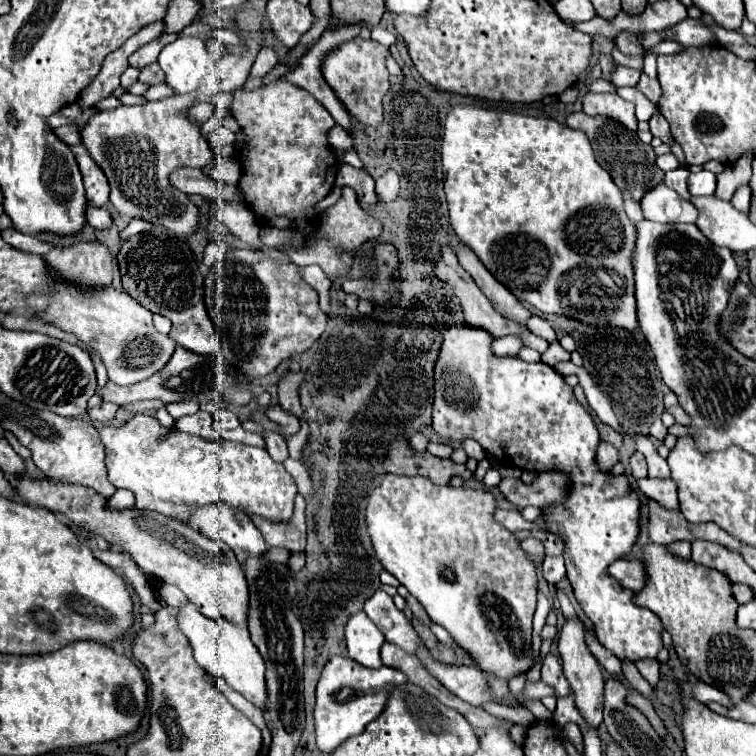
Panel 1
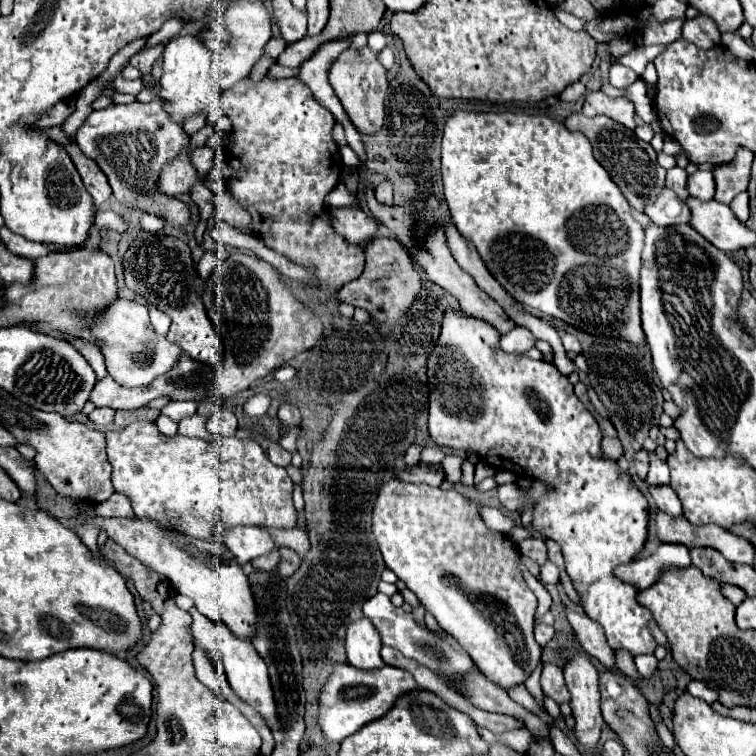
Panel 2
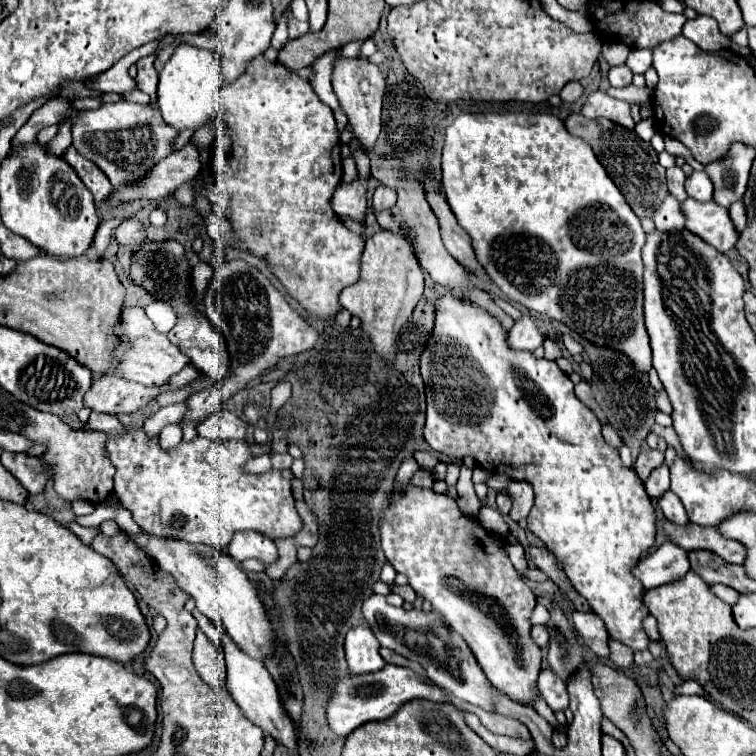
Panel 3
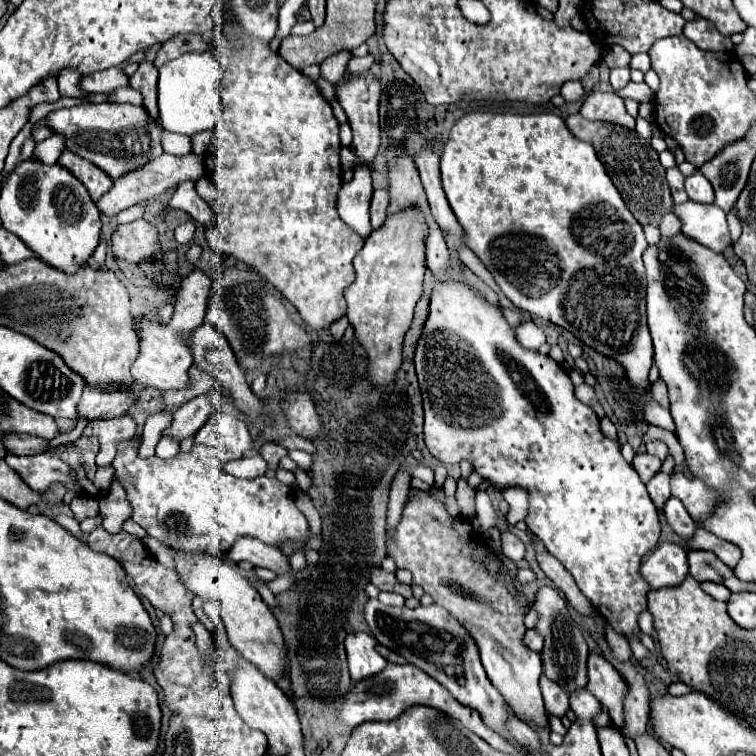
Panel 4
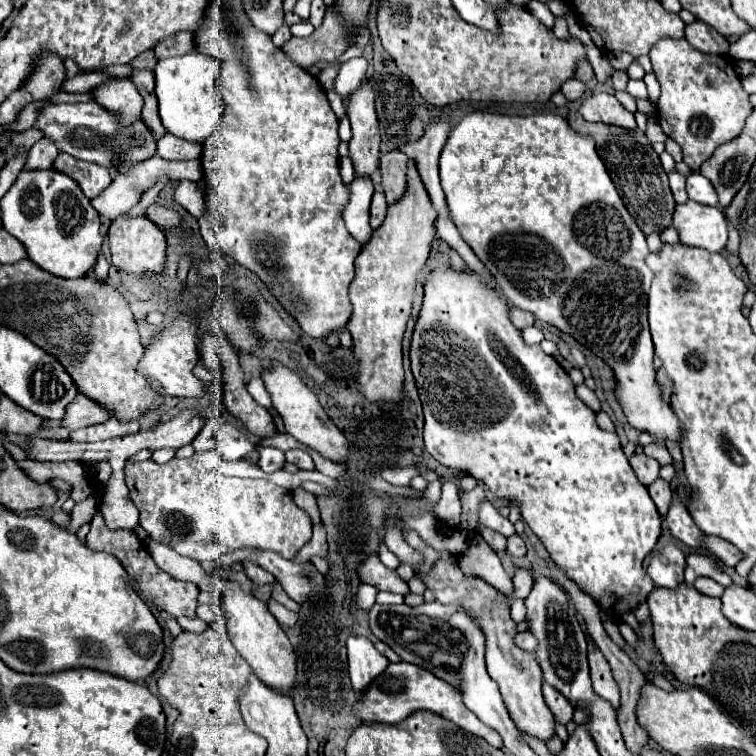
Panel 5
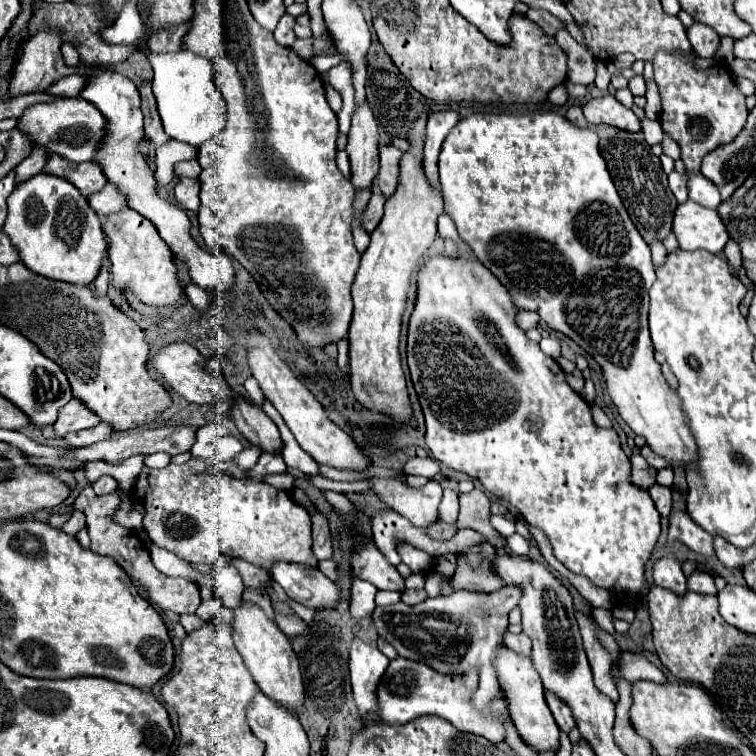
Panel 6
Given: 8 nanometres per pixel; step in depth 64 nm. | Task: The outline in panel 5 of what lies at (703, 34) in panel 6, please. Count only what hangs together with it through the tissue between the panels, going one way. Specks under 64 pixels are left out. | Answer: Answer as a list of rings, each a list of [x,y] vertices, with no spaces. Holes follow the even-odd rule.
[[[696,20],[686,26],[686,40],[702,54],[728,54],[728,42],[712,26]]]

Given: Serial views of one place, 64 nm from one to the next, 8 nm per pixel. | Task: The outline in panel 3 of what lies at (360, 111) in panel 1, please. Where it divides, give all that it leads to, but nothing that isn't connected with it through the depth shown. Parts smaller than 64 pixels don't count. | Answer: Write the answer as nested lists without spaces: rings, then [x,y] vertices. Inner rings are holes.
[[[362,58],[354,60],[342,60],[332,72],[332,84],[334,84],[334,94],[340,100],[340,106],[344,114],[348,116],[350,128],[356,134],[356,140],[360,148],[370,152],[378,140],[380,134],[380,112],[382,112],[382,98],[384,98],[384,76],[376,64],[368,64]]]

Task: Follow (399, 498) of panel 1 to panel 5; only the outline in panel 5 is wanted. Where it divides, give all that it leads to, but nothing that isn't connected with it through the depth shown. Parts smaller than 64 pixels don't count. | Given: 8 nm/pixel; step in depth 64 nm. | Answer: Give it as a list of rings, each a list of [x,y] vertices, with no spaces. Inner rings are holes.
[[[416,532],[404,534],[404,540],[412,548],[416,548],[416,550],[420,550],[424,554],[424,562],[416,570],[416,574],[434,592],[436,600],[440,600],[440,602],[462,600],[464,606],[470,610],[470,614],[484,628],[484,634],[486,634],[486,640],[488,640],[488,648],[486,648],[488,672],[490,672],[492,680],[498,682],[504,704],[506,704],[506,708],[510,712],[510,718],[518,726],[518,730],[528,734],[528,736],[534,736],[534,738],[538,738],[542,742],[548,742],[554,736],[556,720],[554,720],[552,712],[548,710],[548,706],[546,706],[546,702],[542,698],[540,666],[536,664],[534,654],[524,652],[524,650],[516,648],[516,644],[512,644],[512,640],[516,636],[516,622],[510,618],[510,608],[504,602],[504,594],[500,594],[498,590],[494,590],[492,586],[488,586],[486,582],[482,582],[478,578],[464,576],[460,572],[460,568],[458,568],[458,560],[456,560],[454,554],[432,550],[428,544],[424,544],[420,540],[420,536]]]

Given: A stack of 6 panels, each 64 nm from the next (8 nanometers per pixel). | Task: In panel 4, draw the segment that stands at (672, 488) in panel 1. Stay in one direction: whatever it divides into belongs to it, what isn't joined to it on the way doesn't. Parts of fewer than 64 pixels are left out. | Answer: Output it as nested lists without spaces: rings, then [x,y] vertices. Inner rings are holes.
[[[670,498],[670,500],[666,502],[666,506],[664,506],[664,516],[666,516],[666,522],[672,526],[672,530],[674,530],[680,538],[688,540],[688,538],[694,536],[694,532],[696,532],[696,522],[690,518],[690,514],[686,512],[684,504],[682,504],[678,498]]]

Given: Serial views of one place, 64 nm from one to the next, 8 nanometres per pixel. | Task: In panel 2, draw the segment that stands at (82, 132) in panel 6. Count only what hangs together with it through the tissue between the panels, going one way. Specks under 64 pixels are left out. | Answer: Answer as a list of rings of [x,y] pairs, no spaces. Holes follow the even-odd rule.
[[[152,100],[148,104],[110,104],[108,108],[92,112],[74,136],[74,142],[84,156],[102,168],[118,200],[124,200],[146,212],[154,212],[174,226],[184,226],[190,222],[188,206],[172,196],[156,196],[152,188],[156,188],[160,168],[166,164],[166,160],[172,160],[172,156],[176,156],[176,152],[180,152],[188,140],[190,138],[182,126],[172,122],[164,112],[162,100]]]

